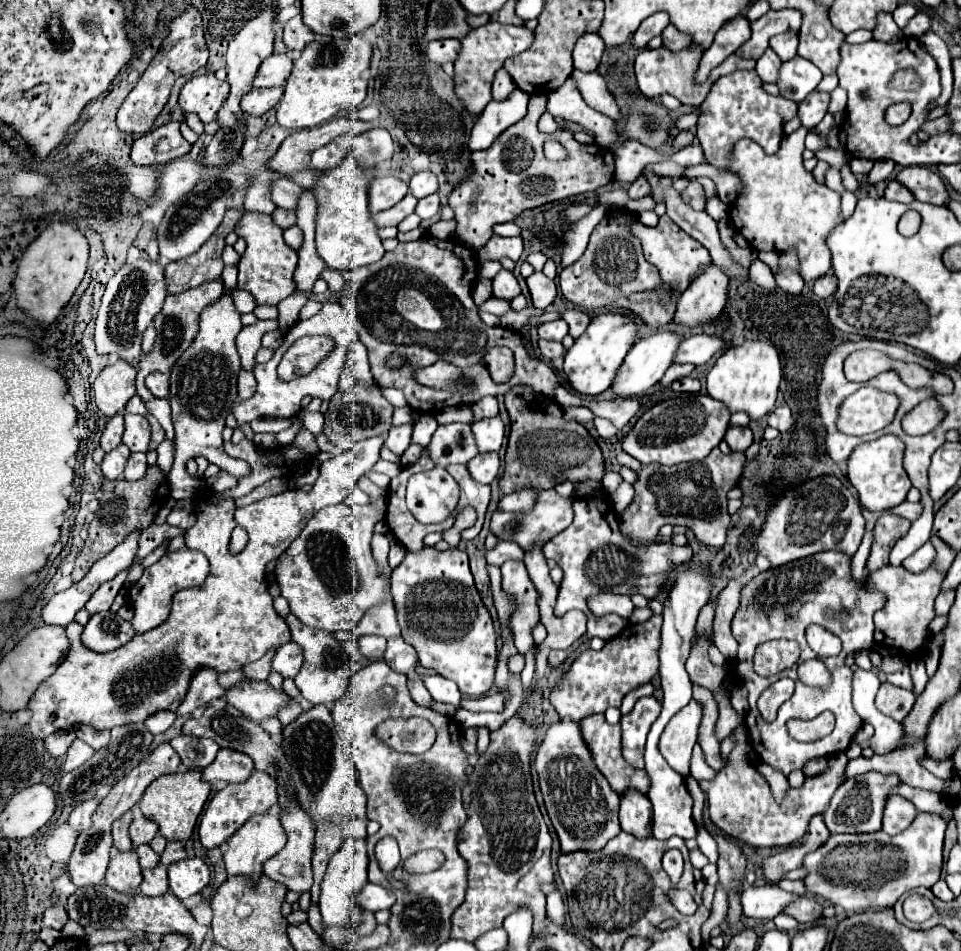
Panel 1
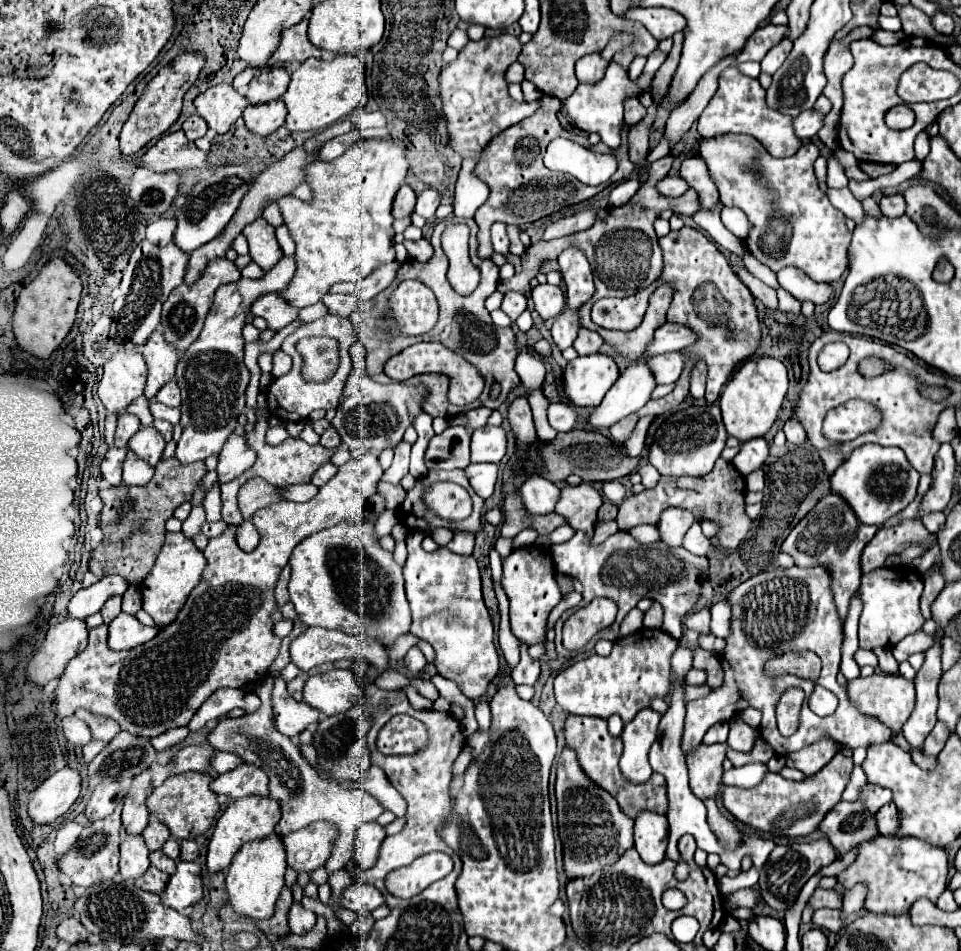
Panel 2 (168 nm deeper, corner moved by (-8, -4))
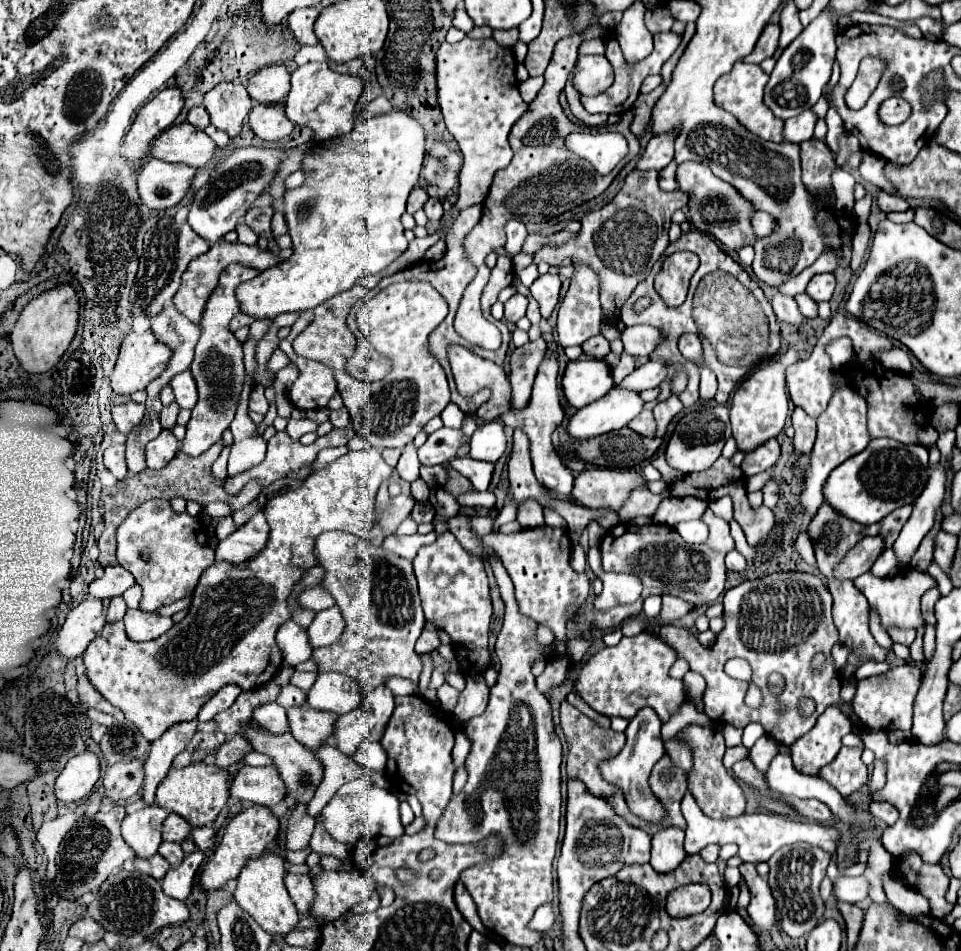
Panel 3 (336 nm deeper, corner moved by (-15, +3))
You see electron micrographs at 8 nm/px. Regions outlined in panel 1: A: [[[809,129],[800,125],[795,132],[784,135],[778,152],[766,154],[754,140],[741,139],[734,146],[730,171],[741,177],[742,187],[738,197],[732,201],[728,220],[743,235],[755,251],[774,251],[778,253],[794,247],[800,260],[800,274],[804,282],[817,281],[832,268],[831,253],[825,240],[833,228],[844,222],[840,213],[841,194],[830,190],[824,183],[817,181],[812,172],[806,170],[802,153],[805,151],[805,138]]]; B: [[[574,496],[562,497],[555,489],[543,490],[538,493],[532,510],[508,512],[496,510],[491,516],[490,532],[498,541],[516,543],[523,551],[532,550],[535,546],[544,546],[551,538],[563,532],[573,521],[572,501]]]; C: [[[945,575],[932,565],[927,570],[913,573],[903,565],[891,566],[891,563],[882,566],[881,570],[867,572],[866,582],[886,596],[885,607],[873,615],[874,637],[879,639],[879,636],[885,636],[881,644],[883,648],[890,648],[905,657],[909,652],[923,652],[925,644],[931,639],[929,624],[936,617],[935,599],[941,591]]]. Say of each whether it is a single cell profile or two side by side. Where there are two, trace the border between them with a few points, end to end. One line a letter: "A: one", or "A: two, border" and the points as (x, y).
A: one
B: one
C: one

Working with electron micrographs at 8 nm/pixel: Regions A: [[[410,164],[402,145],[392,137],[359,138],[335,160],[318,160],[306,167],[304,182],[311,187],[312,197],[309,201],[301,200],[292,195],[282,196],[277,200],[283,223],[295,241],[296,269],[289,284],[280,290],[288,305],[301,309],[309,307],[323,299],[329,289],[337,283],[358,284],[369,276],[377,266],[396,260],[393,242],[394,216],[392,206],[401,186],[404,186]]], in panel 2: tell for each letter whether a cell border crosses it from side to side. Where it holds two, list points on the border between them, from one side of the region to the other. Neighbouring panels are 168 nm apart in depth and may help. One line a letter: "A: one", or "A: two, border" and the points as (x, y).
A: one

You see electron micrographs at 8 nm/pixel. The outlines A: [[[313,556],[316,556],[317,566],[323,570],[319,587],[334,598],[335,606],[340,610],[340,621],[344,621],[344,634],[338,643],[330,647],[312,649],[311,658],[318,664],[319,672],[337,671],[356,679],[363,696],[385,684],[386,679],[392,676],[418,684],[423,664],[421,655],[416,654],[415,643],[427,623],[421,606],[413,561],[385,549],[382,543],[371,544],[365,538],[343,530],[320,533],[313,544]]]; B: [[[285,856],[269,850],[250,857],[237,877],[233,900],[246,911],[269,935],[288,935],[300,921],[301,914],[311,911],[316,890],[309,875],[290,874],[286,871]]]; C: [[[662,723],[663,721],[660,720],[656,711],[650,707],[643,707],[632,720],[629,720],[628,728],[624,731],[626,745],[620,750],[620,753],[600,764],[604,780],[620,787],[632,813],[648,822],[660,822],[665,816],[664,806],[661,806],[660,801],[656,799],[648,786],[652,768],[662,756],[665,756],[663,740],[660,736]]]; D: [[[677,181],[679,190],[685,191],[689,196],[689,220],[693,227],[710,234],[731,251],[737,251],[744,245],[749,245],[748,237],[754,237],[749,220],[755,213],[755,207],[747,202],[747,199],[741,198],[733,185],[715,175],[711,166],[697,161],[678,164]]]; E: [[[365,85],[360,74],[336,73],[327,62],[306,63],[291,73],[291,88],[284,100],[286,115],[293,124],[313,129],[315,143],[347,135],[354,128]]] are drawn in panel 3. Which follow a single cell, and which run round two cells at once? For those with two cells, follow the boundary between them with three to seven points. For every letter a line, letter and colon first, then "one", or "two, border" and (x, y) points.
A: one
B: two, border (287, 873), (284, 877), (284, 885), (296, 911), (300, 914)
C: one
D: one
E: one

